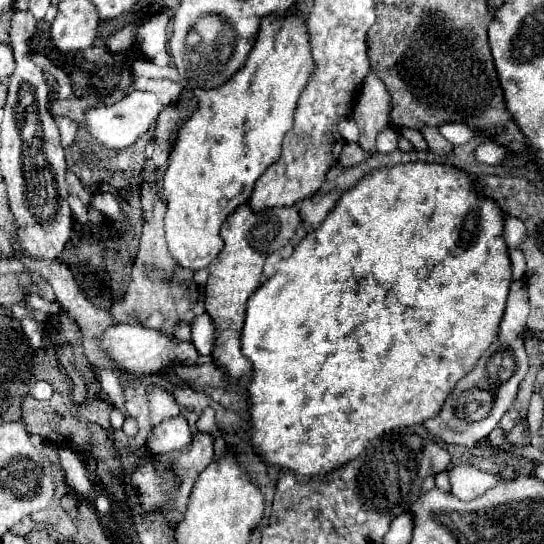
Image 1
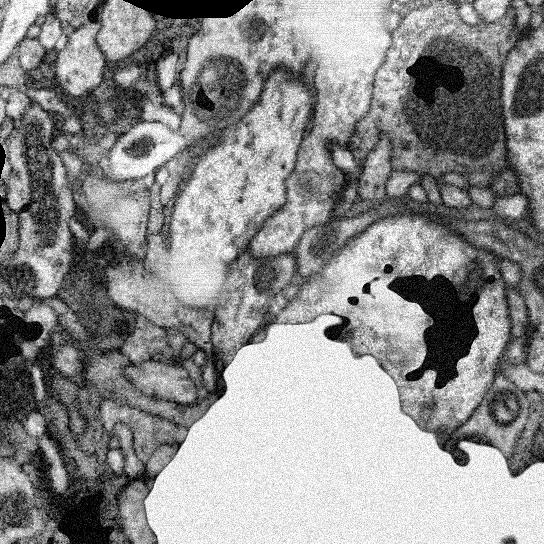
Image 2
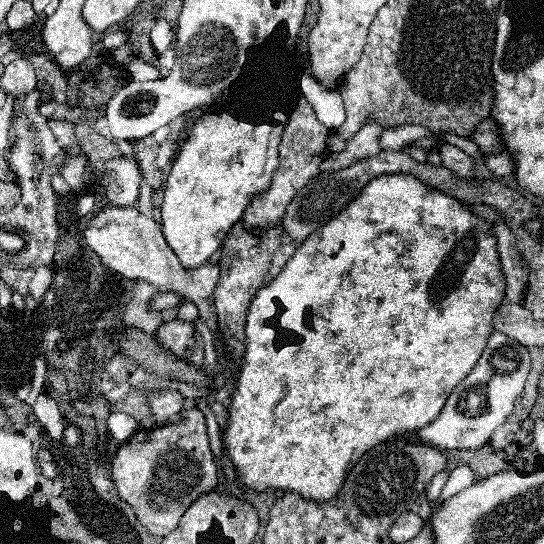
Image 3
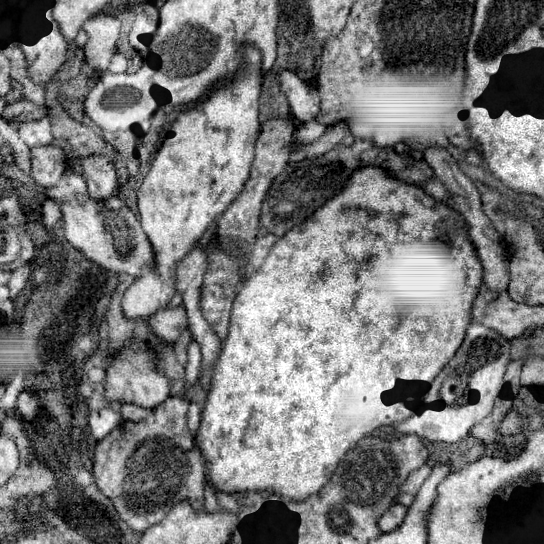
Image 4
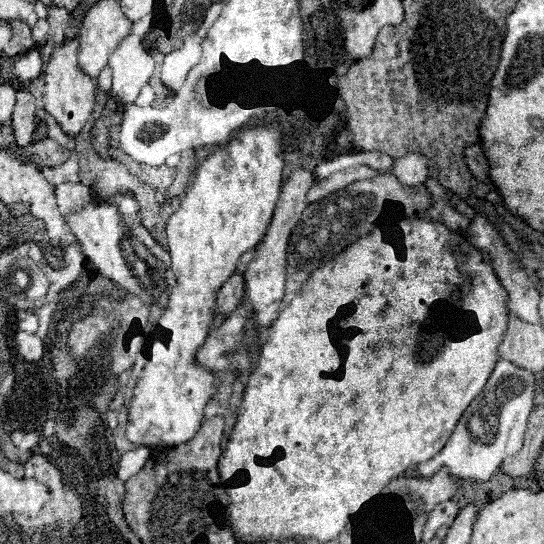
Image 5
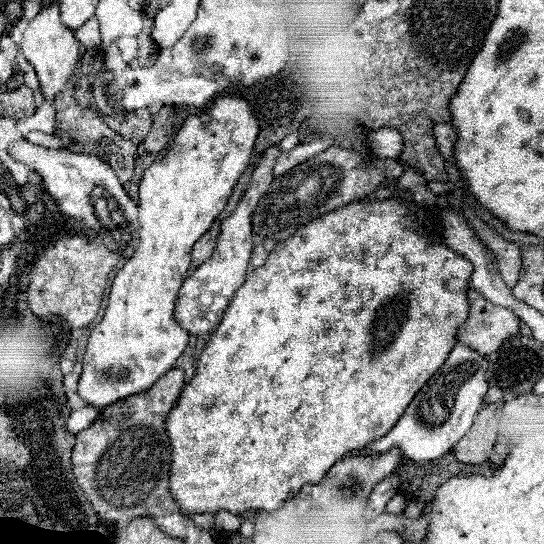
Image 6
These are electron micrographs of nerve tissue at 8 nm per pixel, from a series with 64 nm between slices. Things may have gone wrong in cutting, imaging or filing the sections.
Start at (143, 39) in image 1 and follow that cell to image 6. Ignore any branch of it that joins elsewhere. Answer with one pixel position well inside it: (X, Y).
(170, 23)

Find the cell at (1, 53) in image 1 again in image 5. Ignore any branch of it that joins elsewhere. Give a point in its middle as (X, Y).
(23, 120)

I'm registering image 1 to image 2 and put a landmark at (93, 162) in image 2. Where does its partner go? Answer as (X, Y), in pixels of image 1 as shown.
(86, 127)

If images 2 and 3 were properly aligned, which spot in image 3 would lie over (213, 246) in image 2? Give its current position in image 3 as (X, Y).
(209, 208)

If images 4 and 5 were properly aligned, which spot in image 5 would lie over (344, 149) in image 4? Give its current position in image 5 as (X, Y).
(372, 184)

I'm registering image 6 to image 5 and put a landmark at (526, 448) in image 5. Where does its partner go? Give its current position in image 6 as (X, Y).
(480, 432)

